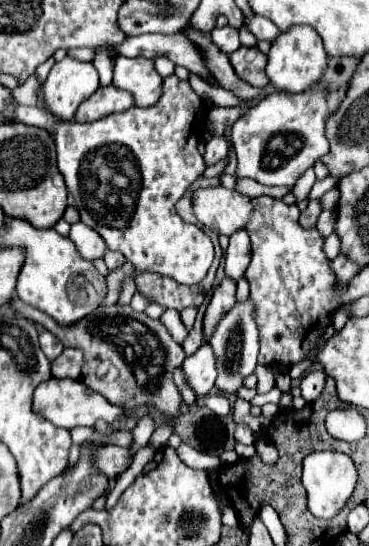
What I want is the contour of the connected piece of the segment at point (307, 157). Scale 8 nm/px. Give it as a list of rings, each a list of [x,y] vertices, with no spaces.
[[[321,83],[297,95],[283,91],[267,95],[233,123],[231,137],[237,151],[237,177],[249,177],[263,185],[295,185],[297,177],[329,151],[325,137],[327,115],[329,107]]]

